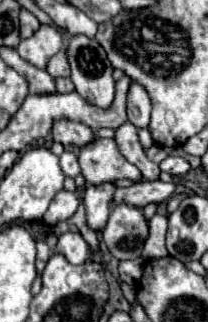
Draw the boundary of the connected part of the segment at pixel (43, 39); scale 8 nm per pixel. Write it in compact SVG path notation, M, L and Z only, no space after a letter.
M41 25L41 29L35 31L33 37L21 39L21 43L17 47L19 55L25 61L29 61L41 69L45 69L49 59L61 49L63 49L63 37L57 29L53 29L49 25Z

